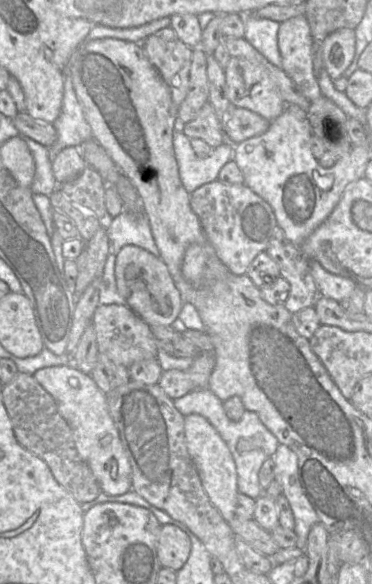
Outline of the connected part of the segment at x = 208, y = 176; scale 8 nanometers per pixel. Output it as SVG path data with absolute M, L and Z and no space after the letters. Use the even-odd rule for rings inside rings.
M183 132L173 133L173 149L175 158L178 165L179 177L182 185L186 191L191 194L200 186L217 180L219 171L230 160L233 160L234 145L229 141L225 141L220 146L213 148L210 155L206 158L199 158L190 143L188 138Z

